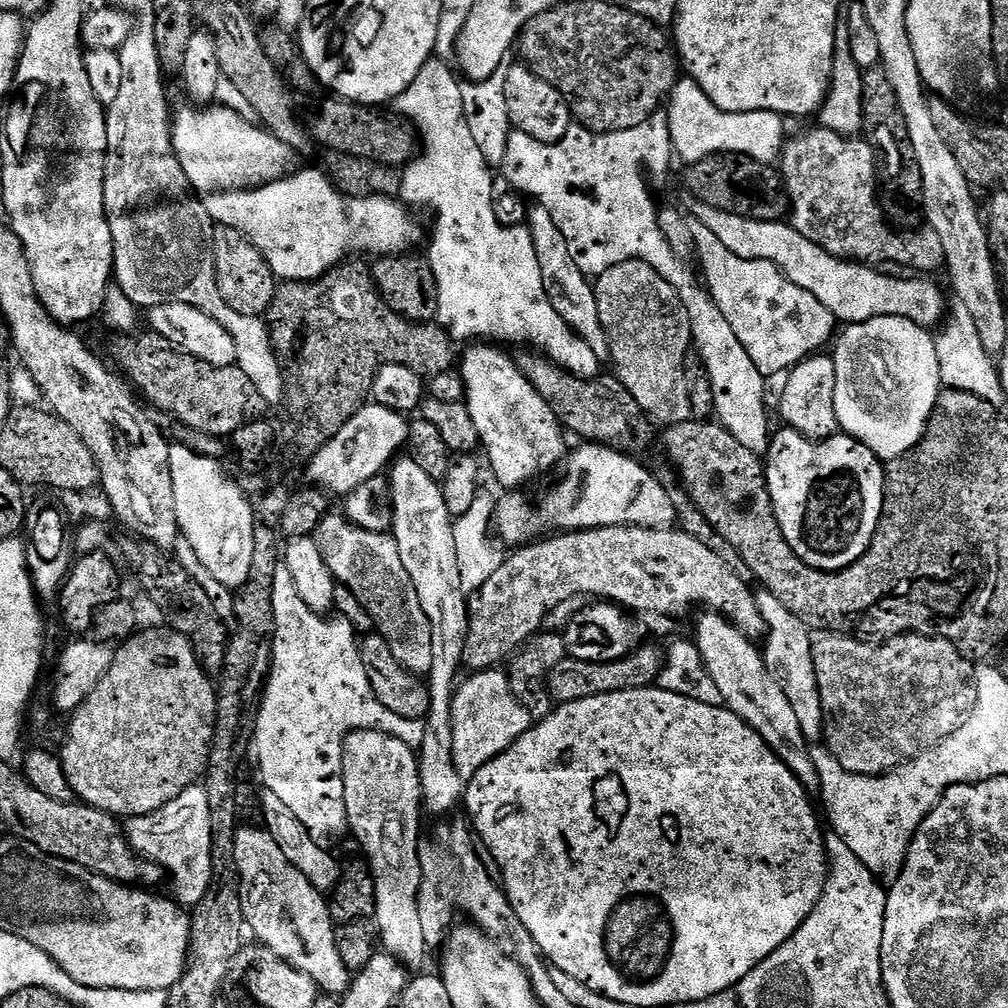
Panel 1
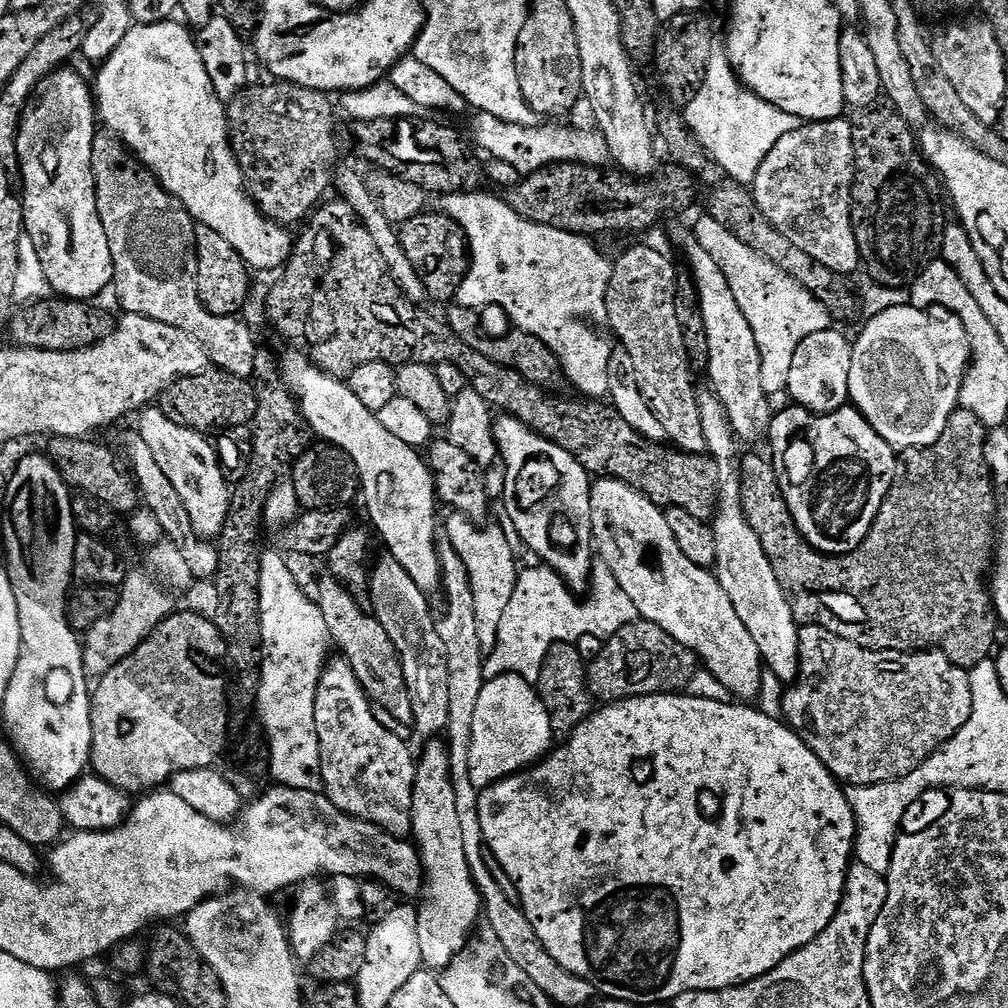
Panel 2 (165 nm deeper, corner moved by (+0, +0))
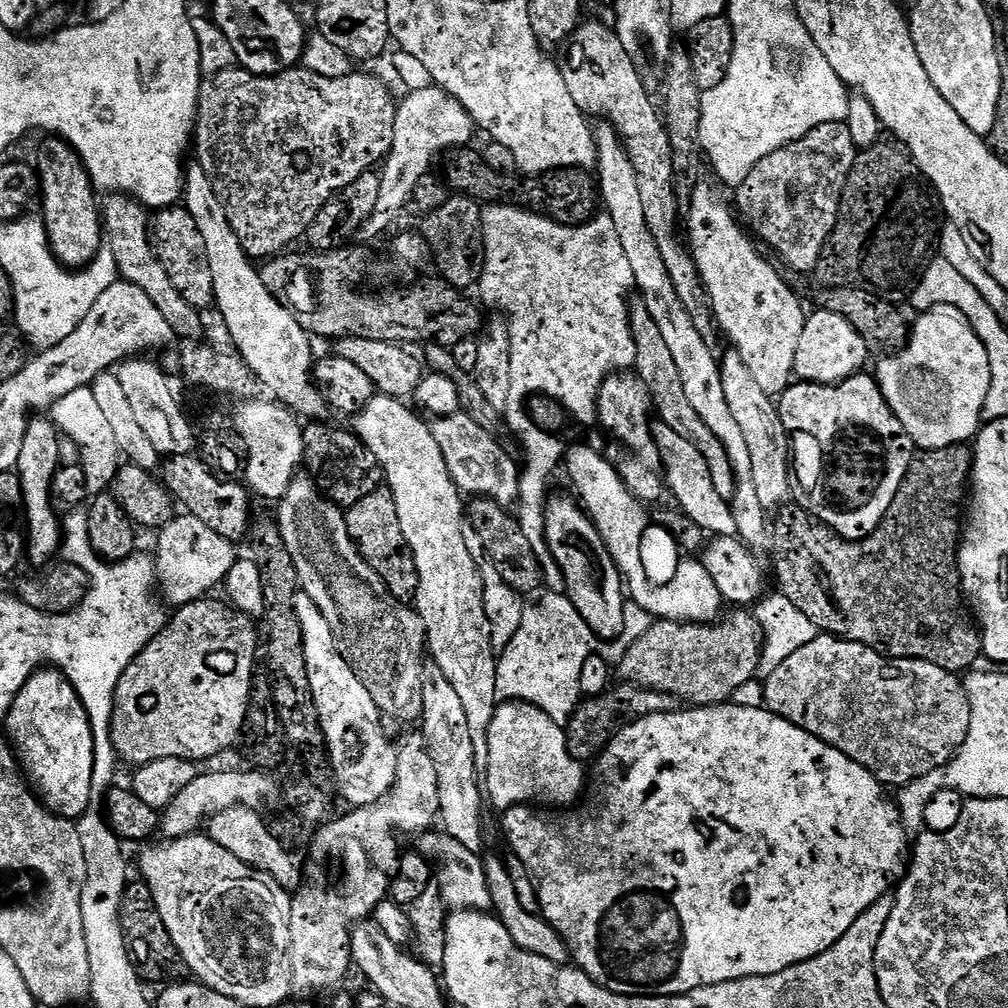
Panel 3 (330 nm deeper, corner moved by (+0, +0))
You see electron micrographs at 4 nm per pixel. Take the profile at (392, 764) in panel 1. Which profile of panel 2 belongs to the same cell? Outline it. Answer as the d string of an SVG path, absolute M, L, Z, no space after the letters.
M335 660L327 665L320 676L315 694L315 732L319 738L320 779L324 794L348 816L358 817L386 829L392 835L403 837L412 829L417 765L414 752L412 756L409 746L376 718L377 713L347 660Z

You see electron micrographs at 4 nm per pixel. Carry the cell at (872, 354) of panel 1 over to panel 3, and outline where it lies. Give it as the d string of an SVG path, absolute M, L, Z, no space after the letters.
M935 304L917 316L907 344L899 352L877 359L875 382L895 423L917 444L917 449L963 445L964 436L956 432L956 423L972 396L972 387L979 380L981 383L988 371L988 355L978 334L952 306Z

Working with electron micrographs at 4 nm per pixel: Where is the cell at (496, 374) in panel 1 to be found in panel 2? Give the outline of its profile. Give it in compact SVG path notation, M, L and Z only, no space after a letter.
M503 414L494 420L494 437L499 459L508 467L504 476L504 492L516 499L516 508L508 512L524 544L545 565L556 571L571 588L580 594L590 584L594 567L594 537L590 474L562 446L532 432L520 420Z

